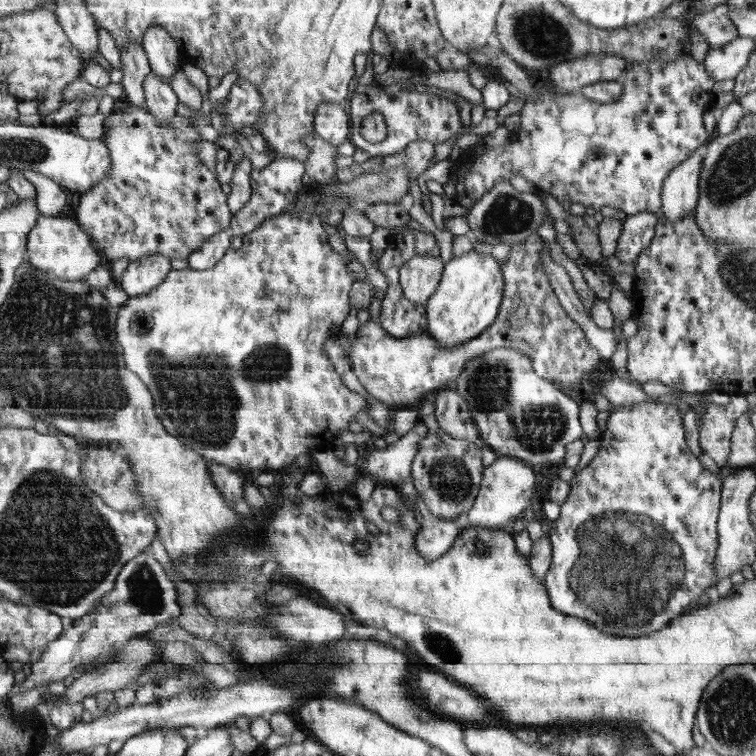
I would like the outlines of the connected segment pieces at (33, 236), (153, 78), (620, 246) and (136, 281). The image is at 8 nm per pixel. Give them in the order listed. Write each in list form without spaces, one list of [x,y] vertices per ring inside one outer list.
[[[41,216],[39,224],[29,234],[27,246],[27,264],[33,264],[41,272],[57,276],[65,282],[83,282],[91,270],[105,264],[105,258],[93,248],[93,238],[85,232],[79,222],[67,218],[49,218]]]
[[[151,72],[145,80],[145,94],[147,94],[147,106],[151,108],[153,114],[157,114],[161,118],[163,124],[169,124],[169,120],[173,116],[177,116],[177,104],[181,102],[181,98],[177,96],[175,88],[159,74],[159,72]]]
[[[641,212],[637,216],[627,216],[623,222],[621,236],[617,240],[615,258],[625,264],[633,264],[639,258],[639,254],[647,250],[647,246],[651,244],[657,220],[659,216],[655,212]]]
[[[145,256],[133,262],[121,278],[121,284],[129,296],[145,296],[165,284],[173,272],[169,256]]]

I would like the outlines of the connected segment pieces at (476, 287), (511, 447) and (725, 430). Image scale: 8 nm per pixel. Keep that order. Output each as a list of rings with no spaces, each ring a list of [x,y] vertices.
[[[469,252],[467,256],[453,258],[445,266],[443,282],[439,290],[427,302],[427,316],[429,316],[429,330],[427,334],[437,340],[443,350],[457,350],[469,344],[473,338],[481,336],[497,316],[499,302],[503,300],[503,272],[501,262],[487,254]]]
[[[493,348],[483,356],[473,356],[465,372],[455,382],[455,390],[469,400],[469,412],[479,430],[481,442],[487,444],[497,458],[513,458],[523,464],[531,464],[531,468],[561,466],[565,456],[565,444],[583,438],[581,422],[577,422],[579,404],[569,398],[569,392],[559,392],[557,384],[539,378],[533,370],[531,358],[519,350]]]
[[[731,396],[727,406],[709,406],[709,412],[699,420],[699,446],[707,458],[723,468],[731,456],[733,428],[739,416],[749,410],[745,396]]]

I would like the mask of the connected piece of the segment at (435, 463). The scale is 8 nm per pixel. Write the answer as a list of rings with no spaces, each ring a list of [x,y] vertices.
[[[441,426],[437,430],[439,432],[427,432],[425,440],[421,440],[421,452],[417,454],[411,476],[431,514],[437,518],[457,518],[473,508],[477,488],[481,488],[481,448],[477,440],[457,440]]]

